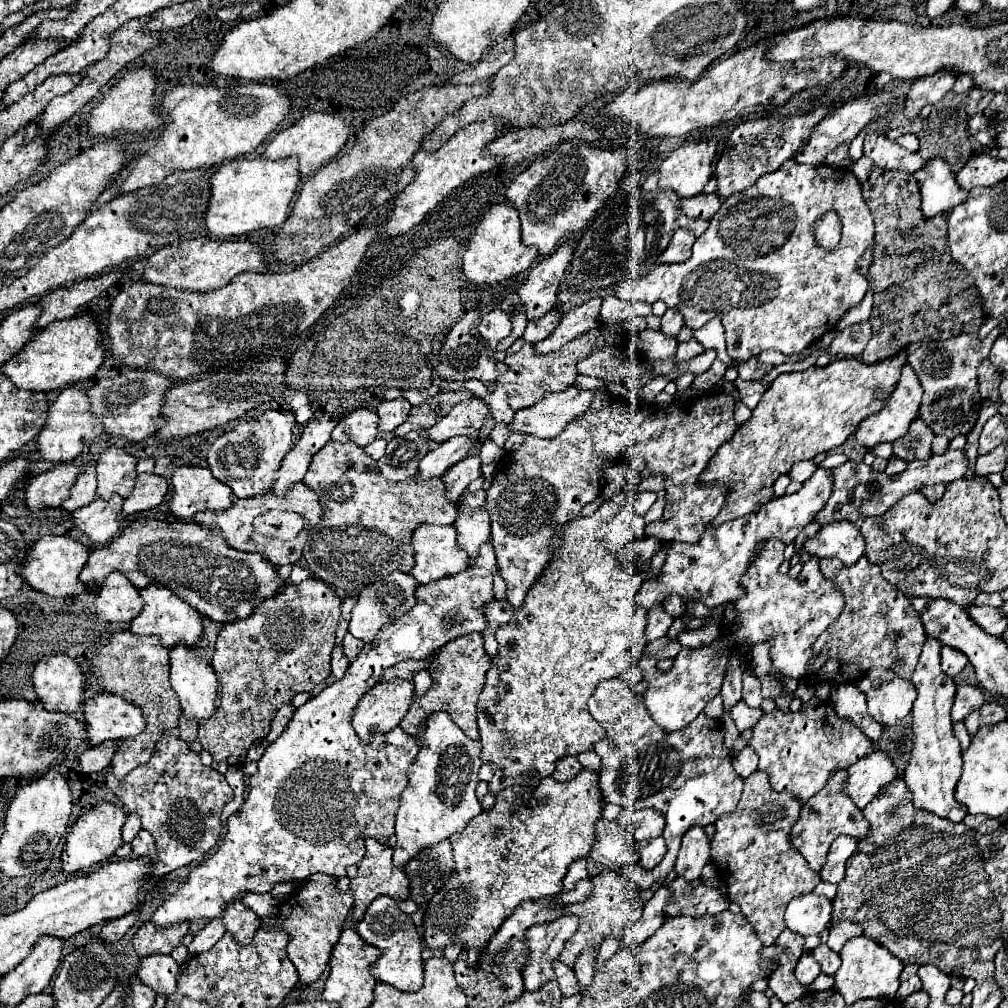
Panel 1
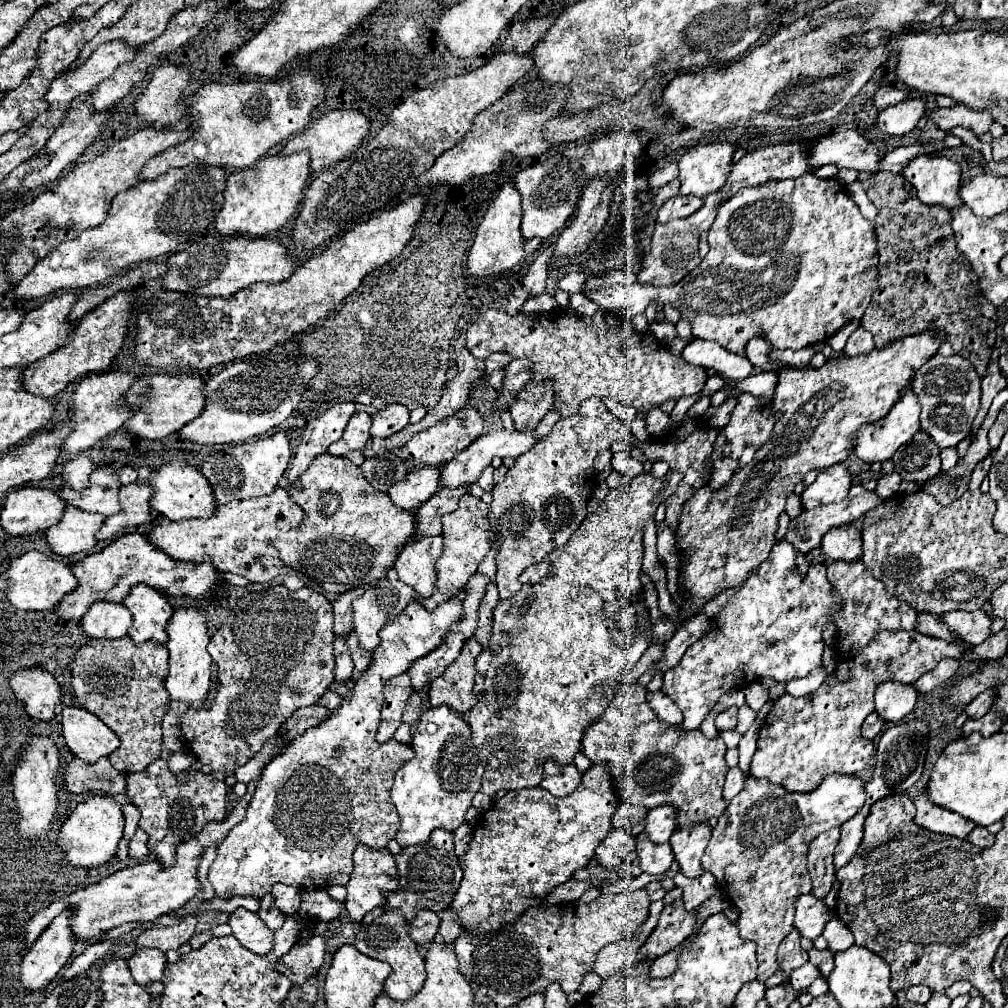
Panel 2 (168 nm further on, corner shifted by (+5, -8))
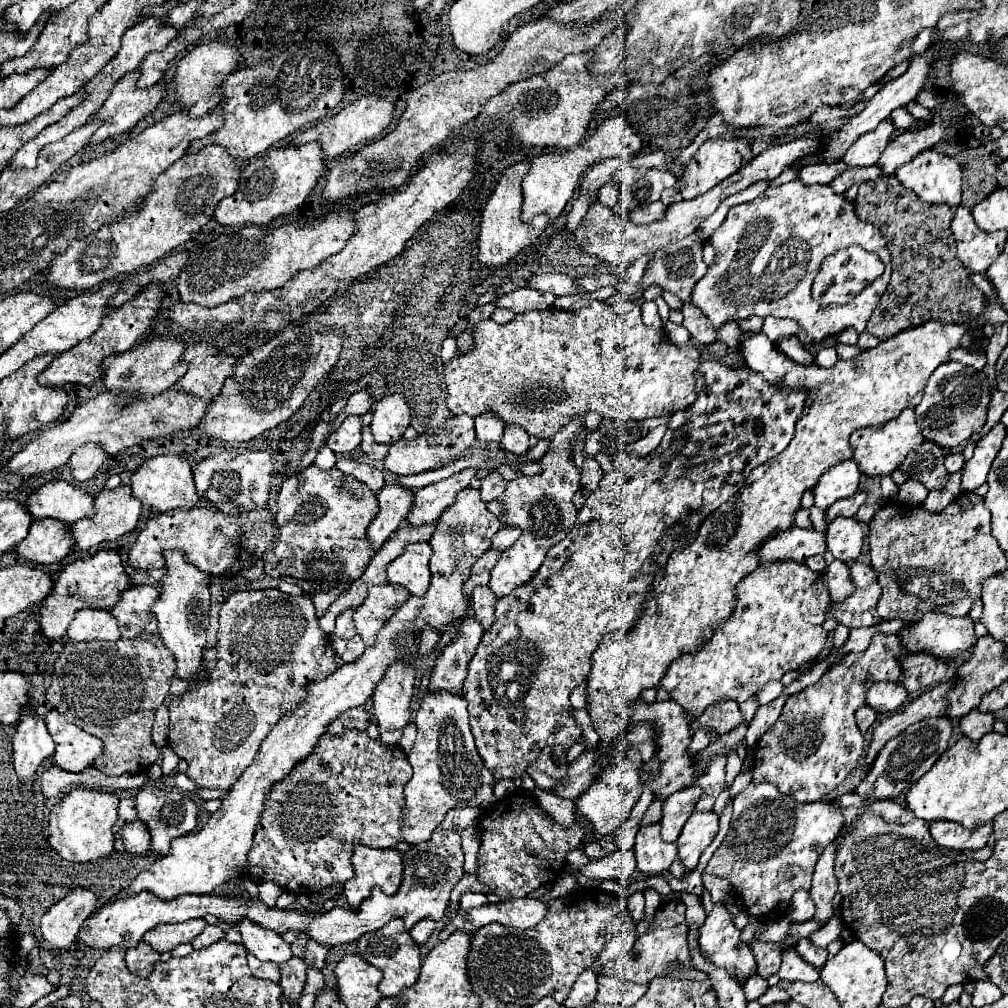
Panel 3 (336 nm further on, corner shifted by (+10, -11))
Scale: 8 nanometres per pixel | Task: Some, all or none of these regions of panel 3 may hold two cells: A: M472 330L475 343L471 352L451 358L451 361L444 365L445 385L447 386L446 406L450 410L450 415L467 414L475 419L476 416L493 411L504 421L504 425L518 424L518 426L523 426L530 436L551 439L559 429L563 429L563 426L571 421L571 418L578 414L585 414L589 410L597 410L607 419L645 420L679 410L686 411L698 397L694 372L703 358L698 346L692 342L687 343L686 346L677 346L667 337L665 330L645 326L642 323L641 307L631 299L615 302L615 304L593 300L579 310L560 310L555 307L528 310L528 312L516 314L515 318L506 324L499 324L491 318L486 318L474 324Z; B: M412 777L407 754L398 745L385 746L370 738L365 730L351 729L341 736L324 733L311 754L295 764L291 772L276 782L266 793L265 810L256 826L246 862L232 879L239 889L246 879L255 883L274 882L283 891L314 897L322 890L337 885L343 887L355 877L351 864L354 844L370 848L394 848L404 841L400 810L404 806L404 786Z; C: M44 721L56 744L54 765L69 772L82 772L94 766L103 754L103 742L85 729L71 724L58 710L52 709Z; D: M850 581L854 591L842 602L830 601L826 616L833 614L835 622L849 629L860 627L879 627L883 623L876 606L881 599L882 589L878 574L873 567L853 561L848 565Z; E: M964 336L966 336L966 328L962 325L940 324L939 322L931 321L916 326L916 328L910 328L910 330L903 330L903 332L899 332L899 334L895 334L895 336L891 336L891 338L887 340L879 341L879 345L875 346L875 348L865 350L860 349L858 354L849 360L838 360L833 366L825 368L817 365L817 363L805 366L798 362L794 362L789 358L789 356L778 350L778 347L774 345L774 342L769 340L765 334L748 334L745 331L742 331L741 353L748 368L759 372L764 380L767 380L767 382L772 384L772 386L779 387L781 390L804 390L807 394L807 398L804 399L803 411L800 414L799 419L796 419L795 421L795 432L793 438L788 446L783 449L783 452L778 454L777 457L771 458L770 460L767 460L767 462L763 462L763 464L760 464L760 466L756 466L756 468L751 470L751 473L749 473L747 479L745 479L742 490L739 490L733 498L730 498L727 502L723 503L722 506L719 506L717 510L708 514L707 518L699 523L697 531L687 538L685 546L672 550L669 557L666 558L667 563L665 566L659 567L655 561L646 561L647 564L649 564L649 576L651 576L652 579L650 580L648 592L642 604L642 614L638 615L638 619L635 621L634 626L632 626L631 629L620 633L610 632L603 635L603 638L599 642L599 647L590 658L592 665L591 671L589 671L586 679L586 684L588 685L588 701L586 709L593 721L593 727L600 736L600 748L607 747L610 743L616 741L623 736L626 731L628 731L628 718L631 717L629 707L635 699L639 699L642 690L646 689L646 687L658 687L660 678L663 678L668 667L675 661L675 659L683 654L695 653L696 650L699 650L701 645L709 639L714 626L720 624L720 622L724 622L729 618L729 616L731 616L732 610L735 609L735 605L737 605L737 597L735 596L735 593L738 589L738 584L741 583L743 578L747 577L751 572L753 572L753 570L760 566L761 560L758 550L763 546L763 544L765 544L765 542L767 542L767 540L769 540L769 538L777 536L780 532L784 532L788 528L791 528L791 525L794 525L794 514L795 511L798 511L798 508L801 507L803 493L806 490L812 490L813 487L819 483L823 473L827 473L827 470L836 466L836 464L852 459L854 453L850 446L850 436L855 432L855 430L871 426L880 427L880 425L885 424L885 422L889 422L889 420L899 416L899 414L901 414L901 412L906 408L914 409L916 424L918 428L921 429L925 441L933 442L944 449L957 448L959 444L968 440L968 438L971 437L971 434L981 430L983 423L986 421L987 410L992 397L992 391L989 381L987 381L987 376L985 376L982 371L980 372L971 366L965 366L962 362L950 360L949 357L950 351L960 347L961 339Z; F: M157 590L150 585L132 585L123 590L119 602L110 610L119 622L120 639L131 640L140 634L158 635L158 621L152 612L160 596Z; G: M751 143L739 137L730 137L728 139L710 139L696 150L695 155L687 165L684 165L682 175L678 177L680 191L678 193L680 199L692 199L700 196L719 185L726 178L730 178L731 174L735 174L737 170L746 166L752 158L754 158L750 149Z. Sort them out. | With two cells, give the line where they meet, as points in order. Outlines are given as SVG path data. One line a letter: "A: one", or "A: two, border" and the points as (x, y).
A: one
B: one
C: one
D: one
E: two, border (950, 360), (940, 364), (930, 374), (925, 382), (921, 398), (914, 408)
F: one
G: one

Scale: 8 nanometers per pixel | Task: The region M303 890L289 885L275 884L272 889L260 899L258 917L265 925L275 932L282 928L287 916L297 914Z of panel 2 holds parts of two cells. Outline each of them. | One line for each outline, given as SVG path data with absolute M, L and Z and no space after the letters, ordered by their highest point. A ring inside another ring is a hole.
M275 884L269 891L274 897L276 907L286 916L297 914L303 890L295 889L289 885Z
M265 893L260 899L260 909L258 909L258 917L264 921L265 925L275 932L277 929L282 928L284 920L287 916L276 907L274 897L271 893Z

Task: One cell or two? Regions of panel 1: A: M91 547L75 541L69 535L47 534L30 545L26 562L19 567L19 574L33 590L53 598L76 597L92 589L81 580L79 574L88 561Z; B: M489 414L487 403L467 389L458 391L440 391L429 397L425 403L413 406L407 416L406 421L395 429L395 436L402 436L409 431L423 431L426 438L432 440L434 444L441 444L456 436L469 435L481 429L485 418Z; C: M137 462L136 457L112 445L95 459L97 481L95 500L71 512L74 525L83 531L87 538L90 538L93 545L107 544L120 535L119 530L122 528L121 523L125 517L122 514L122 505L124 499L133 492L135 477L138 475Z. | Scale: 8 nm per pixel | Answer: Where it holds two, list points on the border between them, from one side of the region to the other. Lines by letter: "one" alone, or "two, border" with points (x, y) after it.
A: one
B: two, border (472, 396), (461, 400), (445, 416), (423, 431)
C: two, border (96, 496), (105, 499), (117, 493), (123, 499)

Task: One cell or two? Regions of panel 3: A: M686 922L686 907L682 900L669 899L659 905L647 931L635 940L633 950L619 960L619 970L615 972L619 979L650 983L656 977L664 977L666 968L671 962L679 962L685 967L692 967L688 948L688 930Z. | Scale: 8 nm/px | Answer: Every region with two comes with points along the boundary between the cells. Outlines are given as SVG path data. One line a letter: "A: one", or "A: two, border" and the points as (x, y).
A: one

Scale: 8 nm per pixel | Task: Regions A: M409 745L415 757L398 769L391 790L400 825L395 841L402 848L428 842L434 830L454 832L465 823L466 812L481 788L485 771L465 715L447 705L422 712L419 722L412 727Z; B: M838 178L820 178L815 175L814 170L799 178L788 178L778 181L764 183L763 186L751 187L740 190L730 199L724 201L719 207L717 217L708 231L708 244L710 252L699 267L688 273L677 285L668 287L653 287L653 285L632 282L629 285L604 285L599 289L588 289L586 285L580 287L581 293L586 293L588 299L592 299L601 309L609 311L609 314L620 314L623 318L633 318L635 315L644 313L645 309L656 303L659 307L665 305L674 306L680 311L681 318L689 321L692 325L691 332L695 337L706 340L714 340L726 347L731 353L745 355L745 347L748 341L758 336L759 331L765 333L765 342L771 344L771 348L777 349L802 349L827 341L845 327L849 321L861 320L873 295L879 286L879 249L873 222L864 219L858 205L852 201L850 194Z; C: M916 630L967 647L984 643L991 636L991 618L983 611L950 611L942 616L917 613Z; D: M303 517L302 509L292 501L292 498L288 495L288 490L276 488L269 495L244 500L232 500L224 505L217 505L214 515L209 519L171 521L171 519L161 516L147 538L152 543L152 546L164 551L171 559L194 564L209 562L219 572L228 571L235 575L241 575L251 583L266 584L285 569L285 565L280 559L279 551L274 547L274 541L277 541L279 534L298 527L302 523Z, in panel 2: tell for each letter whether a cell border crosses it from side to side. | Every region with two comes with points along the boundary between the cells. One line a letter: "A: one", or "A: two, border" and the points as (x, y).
A: one
B: one
C: two, border (941, 616), (940, 619), (949, 630), (968, 645)
D: one

